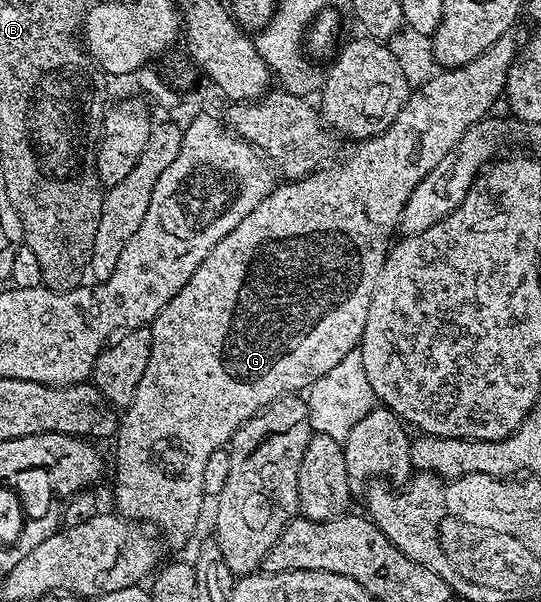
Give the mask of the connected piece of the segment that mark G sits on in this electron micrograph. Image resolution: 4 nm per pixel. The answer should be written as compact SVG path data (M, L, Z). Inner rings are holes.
M516 30L503 33L503 37L499 37L499 41L495 41L495 45L491 45L482 55L475 57L475 61L462 67L438 70L421 87L410 90L409 100L403 105L393 124L383 133L360 140L354 146L357 148L342 163L334 162L301 179L282 182L282 187L281 184L274 186L273 192L259 201L259 205L255 205L255 209L251 209L251 213L247 213L247 217L243 217L243 221L239 221L239 225L235 225L235 229L231 229L231 233L227 233L227 237L223 237L223 241L219 241L219 245L215 245L211 253L207 253L203 265L199 265L199 269L191 273L191 281L187 281L187 285L183 285L183 289L179 289L179 293L175 293L175 297L171 297L166 307L153 318L151 361L147 361L147 370L139 381L139 389L135 389L135 397L120 416L115 436L117 484L113 487L113 495L117 498L116 510L124 518L150 528L158 527L171 546L183 546L192 537L193 530L201 519L201 510L207 502L203 489L203 469L211 453L222 450L233 438L239 425L246 423L251 416L259 414L263 408L284 395L304 392L315 380L323 377L323 373L335 369L335 365L339 365L339 361L343 361L347 353L360 348L363 329L367 325L367 309L371 309L371 293L375 293L375 281L379 281L385 256L401 226L403 205L407 205L407 197L415 193L415 185L419 185L419 181L423 181L423 177L427 177L427 173L431 173L431 169L435 169L435 165L439 165L439 161L443 161L443 157L451 153L451 149L457 144L459 137L467 133L469 126L486 118L492 112L489 110L492 109L493 102L504 96L507 73L523 46L522 40L517 40L517 34Z

